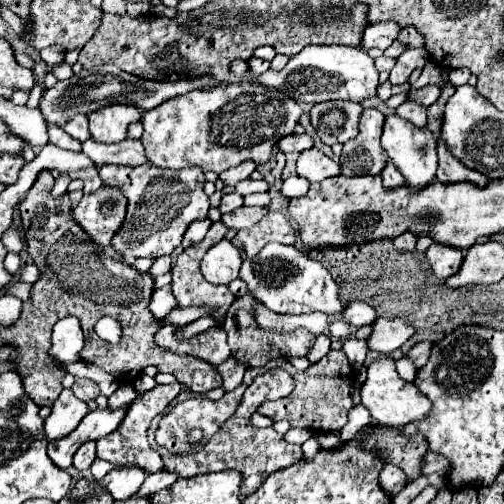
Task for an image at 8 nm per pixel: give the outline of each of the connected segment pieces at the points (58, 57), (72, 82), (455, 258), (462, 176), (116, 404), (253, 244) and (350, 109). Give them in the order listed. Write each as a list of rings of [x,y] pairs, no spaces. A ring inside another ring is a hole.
[[[61,46],[48,47],[40,51],[40,57],[47,67],[51,68],[64,62],[65,49]]]
[[[115,65],[109,67],[93,67],[93,69],[83,69],[83,77],[73,75],[67,81],[59,81],[53,89],[47,89],[45,97],[39,103],[41,113],[45,115],[45,121],[49,125],[65,125],[69,119],[73,119],[75,113],[93,113],[97,109],[103,109],[111,103],[129,103],[129,105],[137,105],[139,109],[147,111],[153,109],[157,105],[161,105],[163,101],[183,95],[187,91],[193,89],[211,89],[219,85],[219,81],[215,77],[203,75],[199,79],[179,79],[179,81],[147,81],[135,75],[129,75],[121,69],[117,69]]]
[[[433,243],[425,255],[433,267],[433,273],[439,279],[447,279],[453,273],[457,273],[457,269],[461,267],[461,261],[463,261],[461,249],[453,249],[453,247],[447,247],[441,243]]]
[[[437,139],[437,157],[439,157],[439,167],[437,167],[437,179],[441,183],[459,183],[459,181],[469,181],[475,185],[485,185],[489,179],[457,161],[453,153],[449,153],[449,147],[445,141]]]
[[[131,383],[129,385],[119,385],[119,389],[109,397],[109,407],[119,409],[123,405],[129,405],[135,397],[137,397],[137,391]]]
[[[281,213],[277,215],[265,215],[259,223],[255,223],[249,229],[241,229],[237,233],[237,239],[243,243],[247,257],[257,255],[269,241],[293,245],[295,243],[295,229],[291,227],[289,219]]]
[[[325,101],[311,109],[311,123],[325,145],[345,143],[353,139],[363,107],[353,101]]]

